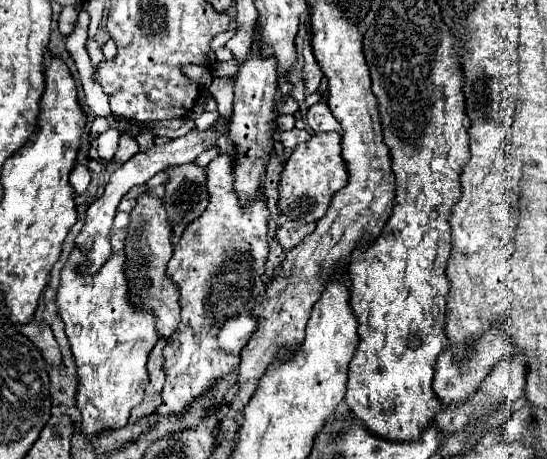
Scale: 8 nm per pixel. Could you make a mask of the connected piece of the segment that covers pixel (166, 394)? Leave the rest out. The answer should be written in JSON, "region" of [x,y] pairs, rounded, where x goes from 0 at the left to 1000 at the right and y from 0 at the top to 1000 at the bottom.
{"region":[[[415,325],[415,333],[397,338],[378,359],[378,407],[386,420],[382,447],[371,468],[342,490],[338,508],[331,512],[327,529],[316,542],[316,560],[305,582],[305,599],[327,621],[331,634],[331,704],[313,730],[302,756],[302,843],[298,843],[298,878],[287,887],[291,904],[316,904],[331,900],[353,869],[371,861],[393,826],[419,813],[426,800],[437,795],[437,765],[452,752],[452,739],[463,730],[470,704],[466,686],[459,686],[459,669],[466,669],[466,651],[481,643],[481,608],[484,608],[484,569],[492,551],[488,534],[488,503],[492,503],[492,455],[481,429],[452,438],[441,447],[430,420],[430,390],[426,390],[426,355],[430,333]]]}

